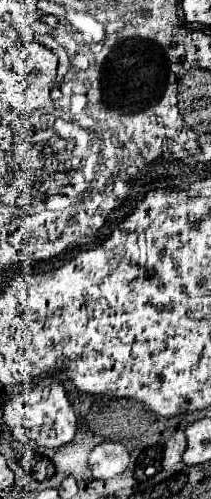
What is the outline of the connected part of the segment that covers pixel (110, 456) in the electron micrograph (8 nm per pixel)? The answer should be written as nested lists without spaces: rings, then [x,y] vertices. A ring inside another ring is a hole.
[[[103,441],[89,453],[89,467],[95,479],[111,479],[125,471],[129,465],[129,453],[121,443]]]

